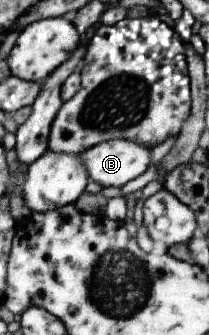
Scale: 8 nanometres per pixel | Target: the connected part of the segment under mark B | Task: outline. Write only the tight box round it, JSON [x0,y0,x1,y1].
[80,139,151,187]

